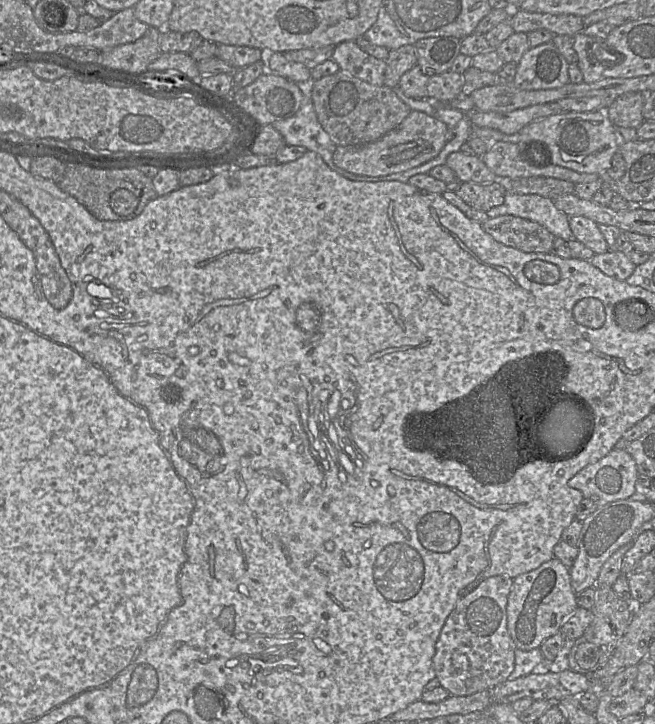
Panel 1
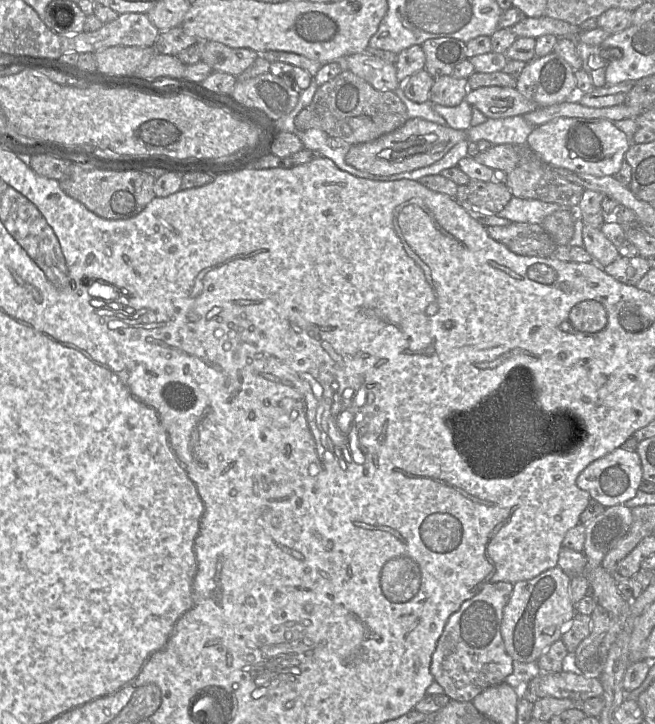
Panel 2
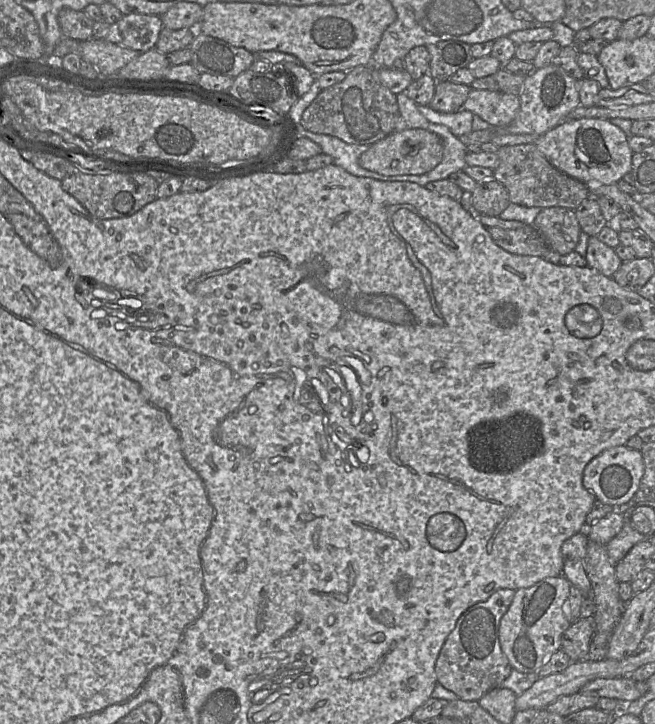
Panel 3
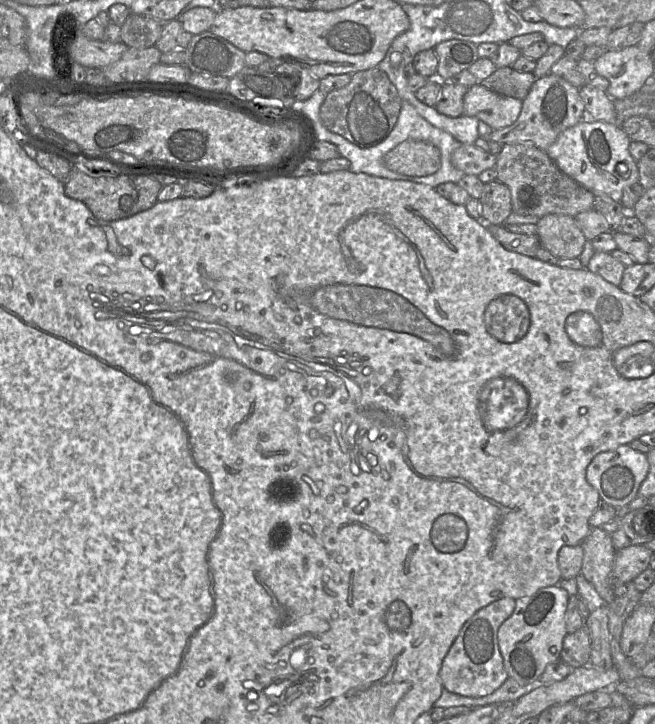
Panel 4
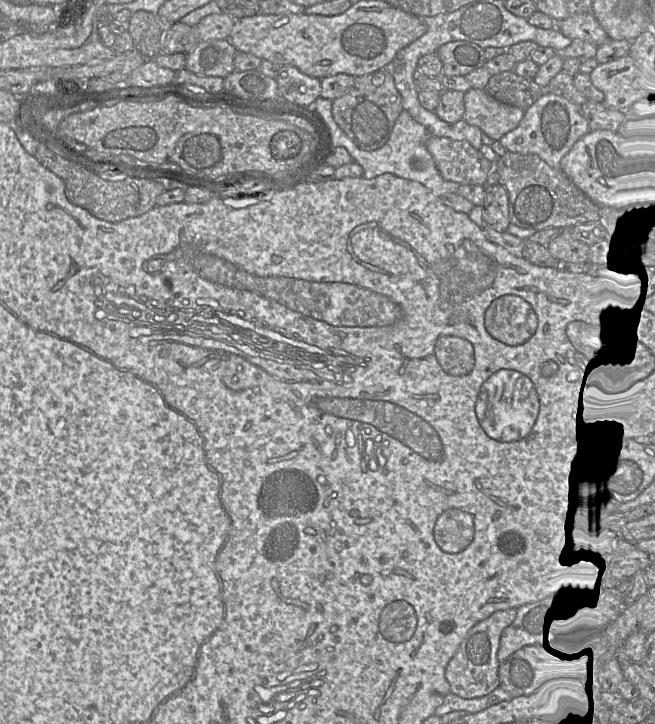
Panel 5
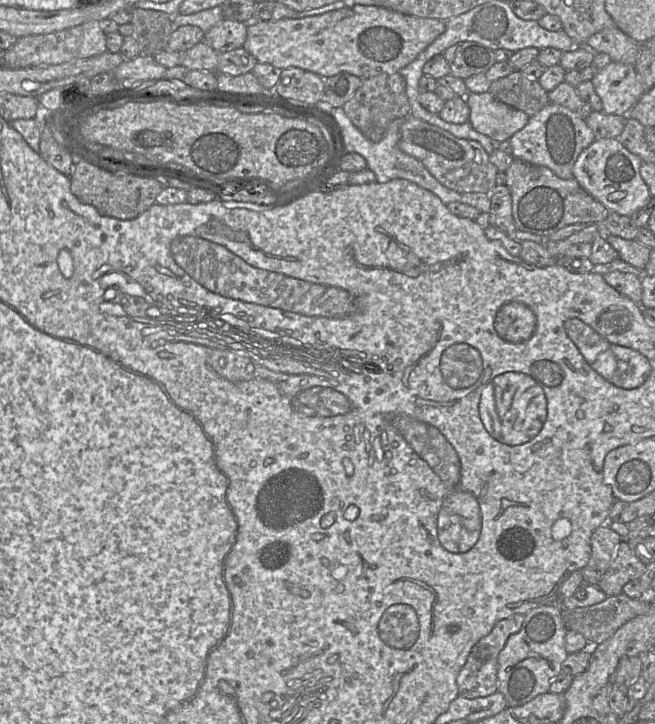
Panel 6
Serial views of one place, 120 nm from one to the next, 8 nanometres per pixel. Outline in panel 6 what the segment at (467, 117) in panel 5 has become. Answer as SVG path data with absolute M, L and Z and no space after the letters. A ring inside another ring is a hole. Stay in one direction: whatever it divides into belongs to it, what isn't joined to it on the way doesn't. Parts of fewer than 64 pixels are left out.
M488 91L468 93L465 100L470 108L469 123L477 132L491 140L509 140L529 121L524 112L496 100Z

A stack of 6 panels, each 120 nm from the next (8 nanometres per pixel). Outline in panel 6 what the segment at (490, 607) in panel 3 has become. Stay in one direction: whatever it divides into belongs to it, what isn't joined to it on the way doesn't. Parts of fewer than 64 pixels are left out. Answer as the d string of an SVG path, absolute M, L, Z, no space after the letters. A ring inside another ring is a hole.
M515 614L498 621L491 632L473 646L456 679L459 695L473 699L498 691L498 655L509 636L521 629L524 616Z

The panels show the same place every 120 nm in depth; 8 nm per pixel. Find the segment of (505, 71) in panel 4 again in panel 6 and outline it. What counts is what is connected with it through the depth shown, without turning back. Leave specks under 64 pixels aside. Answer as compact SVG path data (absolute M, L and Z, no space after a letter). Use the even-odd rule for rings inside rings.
M520 71L491 82L488 92L499 102L529 117L549 104L548 92L536 79L528 78Z

